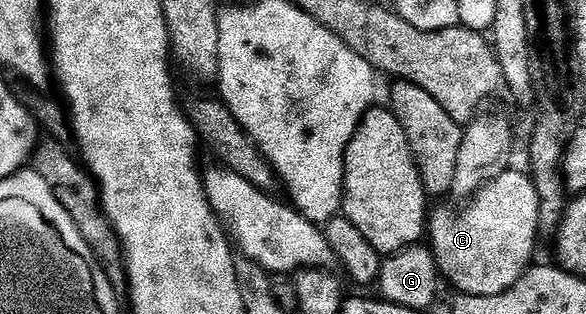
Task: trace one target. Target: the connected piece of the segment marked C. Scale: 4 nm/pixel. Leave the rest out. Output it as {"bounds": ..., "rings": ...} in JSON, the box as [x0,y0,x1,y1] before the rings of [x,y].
{"bounds":[428,171,539,297],"rings":[[[506,171],[495,174],[465,204],[466,207],[457,215],[454,211],[442,207],[428,219],[428,246],[434,253],[441,278],[455,287],[455,292],[476,297],[492,297],[504,293],[522,272],[531,266],[530,258],[534,255],[534,242],[539,242],[538,234],[538,194],[534,181],[529,174],[518,171]]]}

